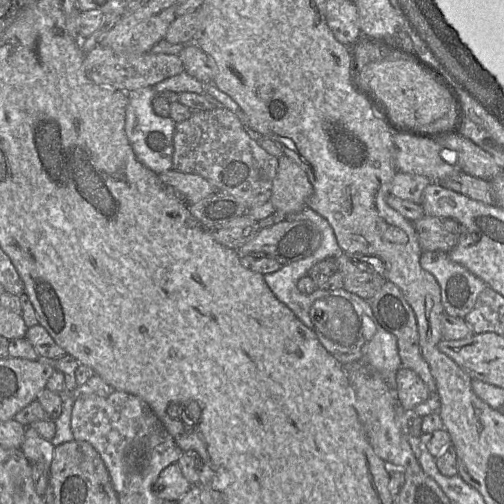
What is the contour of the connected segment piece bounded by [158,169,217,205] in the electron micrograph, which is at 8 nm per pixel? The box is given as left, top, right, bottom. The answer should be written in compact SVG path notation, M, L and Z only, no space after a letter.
M168 170L158 175L160 181L177 192L188 204L194 204L215 193L216 188L199 174Z

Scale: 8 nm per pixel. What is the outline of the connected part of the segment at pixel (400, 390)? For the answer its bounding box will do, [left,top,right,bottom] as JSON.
[396,367,431,413]

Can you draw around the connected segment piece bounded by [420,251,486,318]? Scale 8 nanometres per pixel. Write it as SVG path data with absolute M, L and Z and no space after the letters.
M423 251L421 267L431 273L441 289L441 299L447 315L465 318L473 309L486 284L464 266L452 261L448 253Z

